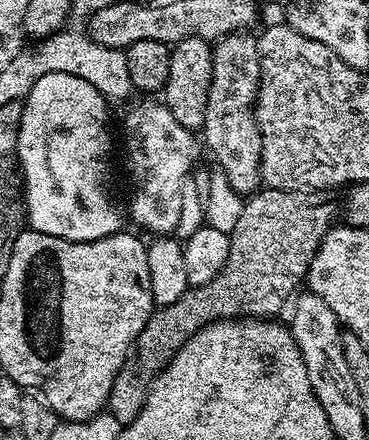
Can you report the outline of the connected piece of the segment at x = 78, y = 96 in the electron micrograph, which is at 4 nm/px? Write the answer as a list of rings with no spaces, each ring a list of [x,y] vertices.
[[[46,73],[34,81],[34,89],[22,100],[22,121],[18,129],[18,157],[24,177],[26,223],[31,230],[75,243],[93,243],[121,230],[120,211],[108,192],[108,158],[112,135],[108,132],[109,100],[90,81],[70,73]]]

